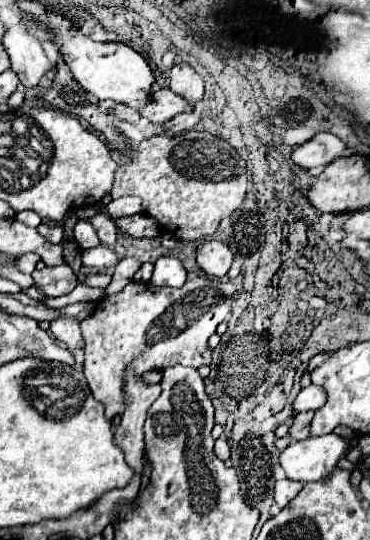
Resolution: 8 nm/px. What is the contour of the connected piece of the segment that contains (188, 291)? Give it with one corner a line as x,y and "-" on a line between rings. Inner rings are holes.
187,274
181,288
153,286
151,282
131,280
119,294
99,300
93,316
81,322
85,340
85,378
97,400
105,404
107,418
121,414
125,402
125,374
131,370
143,376
149,370
183,364
199,368
211,362
207,340
221,322
227,322
233,306
233,294
241,286
225,278
209,278
207,274

